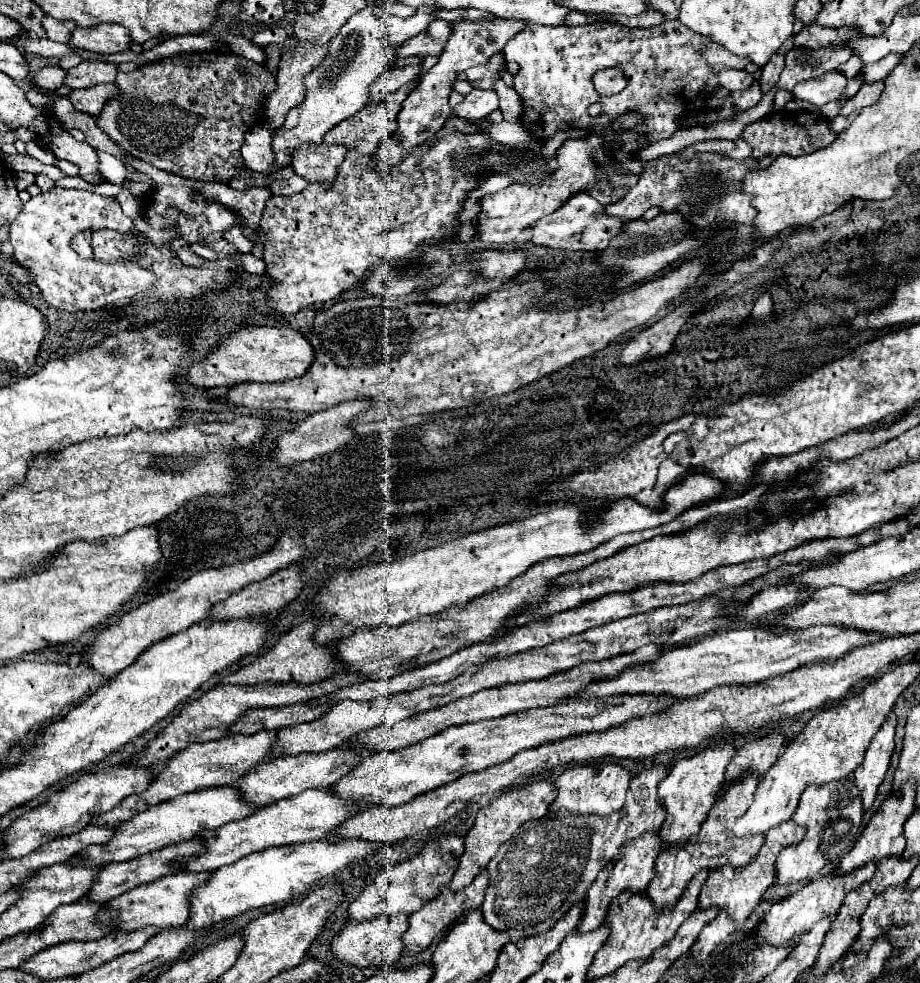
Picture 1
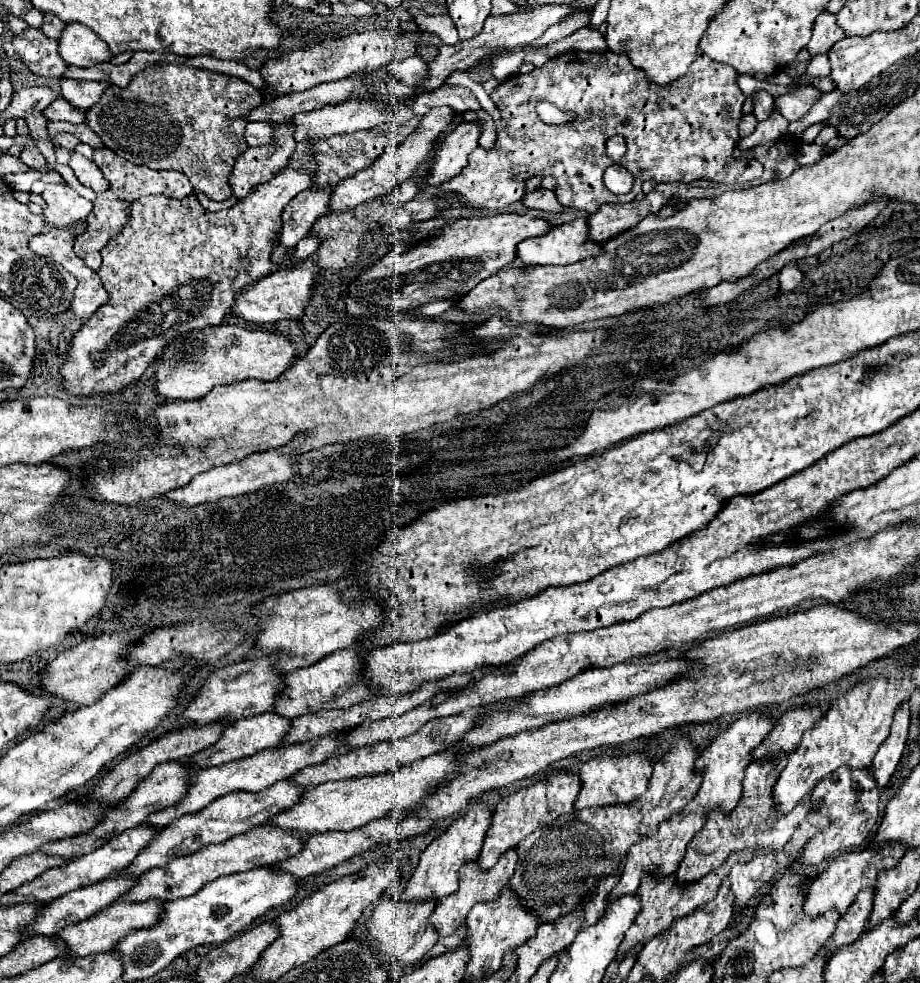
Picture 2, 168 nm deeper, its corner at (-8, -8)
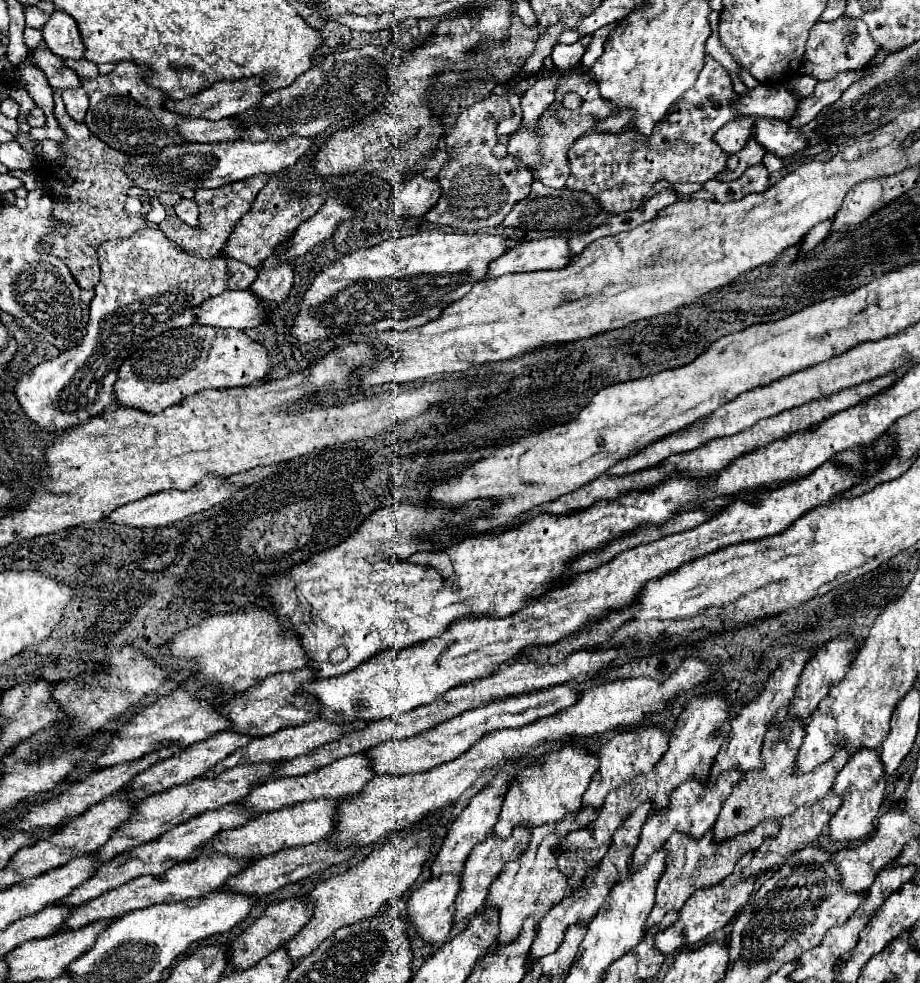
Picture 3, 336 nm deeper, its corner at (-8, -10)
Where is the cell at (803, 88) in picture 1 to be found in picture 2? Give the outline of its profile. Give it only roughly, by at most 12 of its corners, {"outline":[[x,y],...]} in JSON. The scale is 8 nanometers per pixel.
{"outline":[[800,86],[776,96],[774,106],[788,122],[800,120],[822,92]]}

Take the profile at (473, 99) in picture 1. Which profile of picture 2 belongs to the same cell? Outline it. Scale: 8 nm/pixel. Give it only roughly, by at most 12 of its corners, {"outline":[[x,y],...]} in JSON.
{"outline":[[462,122],[434,154],[426,182],[454,178],[478,148],[480,122]]}

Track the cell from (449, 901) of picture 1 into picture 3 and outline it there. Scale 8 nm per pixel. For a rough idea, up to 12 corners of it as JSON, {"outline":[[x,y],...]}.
{"outline":[[530,830],[478,844],[462,874],[454,922],[476,914],[506,862],[528,850]]}

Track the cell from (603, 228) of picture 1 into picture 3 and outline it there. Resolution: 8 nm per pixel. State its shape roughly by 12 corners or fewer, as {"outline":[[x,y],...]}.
{"outline":[[568,238],[520,242],[490,264],[490,276],[566,268]]}

